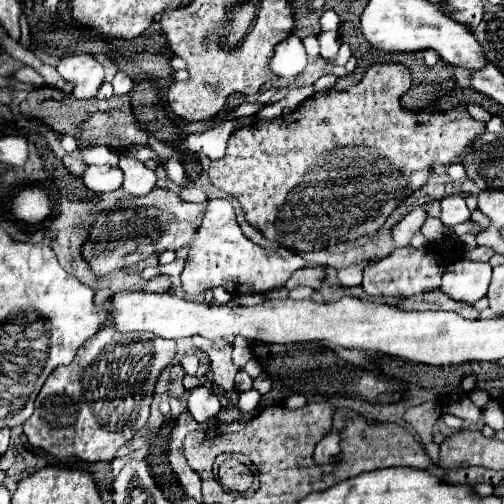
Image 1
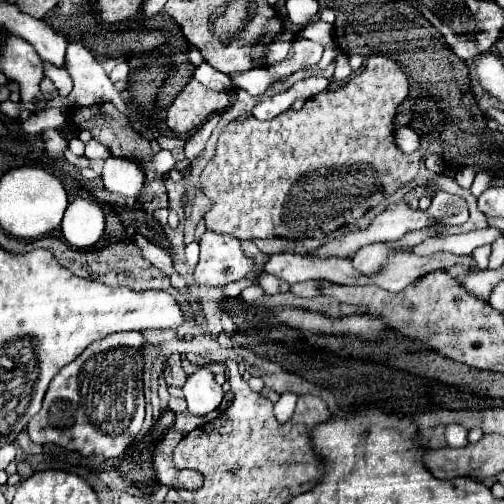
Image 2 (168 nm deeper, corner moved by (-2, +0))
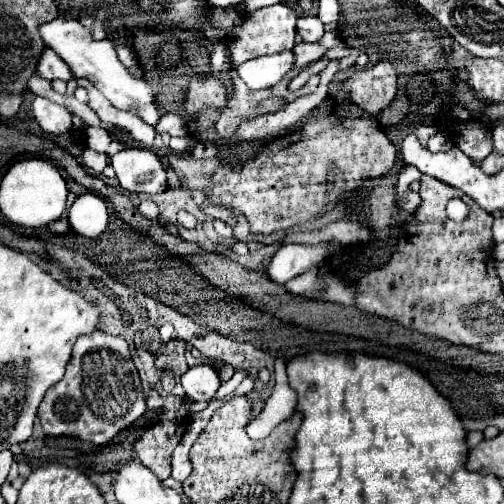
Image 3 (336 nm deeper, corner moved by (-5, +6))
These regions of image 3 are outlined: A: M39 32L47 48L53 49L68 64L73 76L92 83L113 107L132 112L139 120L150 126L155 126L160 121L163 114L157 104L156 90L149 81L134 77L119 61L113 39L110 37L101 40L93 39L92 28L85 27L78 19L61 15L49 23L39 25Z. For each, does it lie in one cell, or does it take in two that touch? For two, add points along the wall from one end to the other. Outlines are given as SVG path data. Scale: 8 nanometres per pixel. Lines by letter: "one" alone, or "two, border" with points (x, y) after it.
A: one

